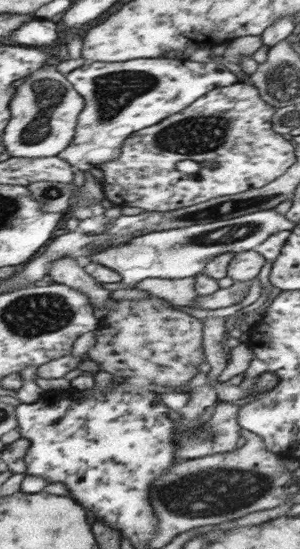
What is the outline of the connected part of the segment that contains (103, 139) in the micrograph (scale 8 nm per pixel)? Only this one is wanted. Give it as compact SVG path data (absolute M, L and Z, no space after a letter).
M135 58L124 62L86 62L84 65L66 74L68 82L84 99L85 106L79 114L75 126L74 138L66 148L57 154L70 167L86 172L92 167L104 165L105 162L116 160L121 153L123 142L134 132L158 124L161 120L188 108L197 98L214 90L238 83L240 80L222 63L208 58L208 62L196 61L191 58Z

